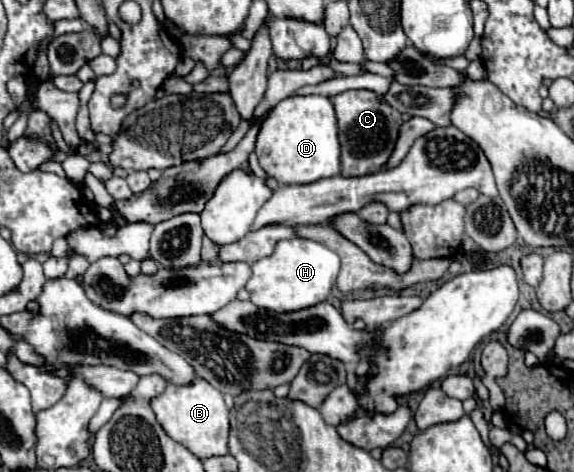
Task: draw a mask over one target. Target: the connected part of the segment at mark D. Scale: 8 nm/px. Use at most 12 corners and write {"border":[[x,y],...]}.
{"border":[[289,96],[255,154],[279,184],[339,176],[333,104]]}

